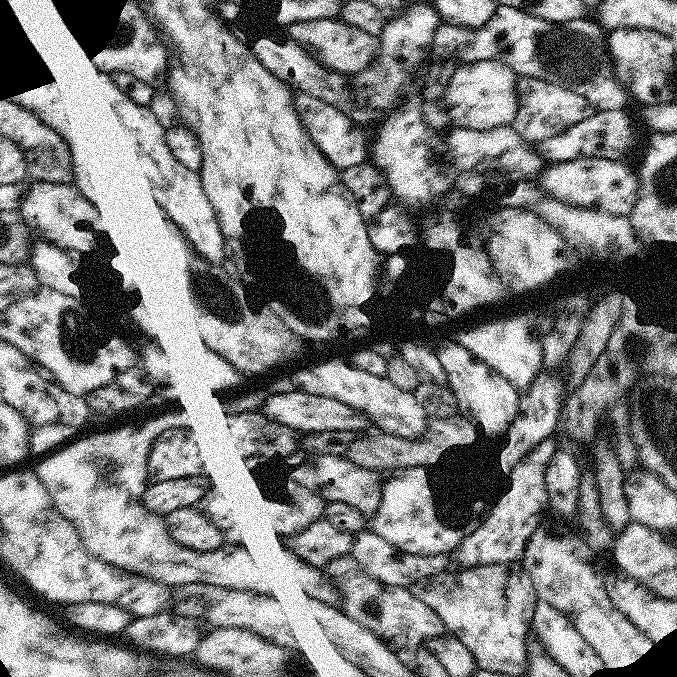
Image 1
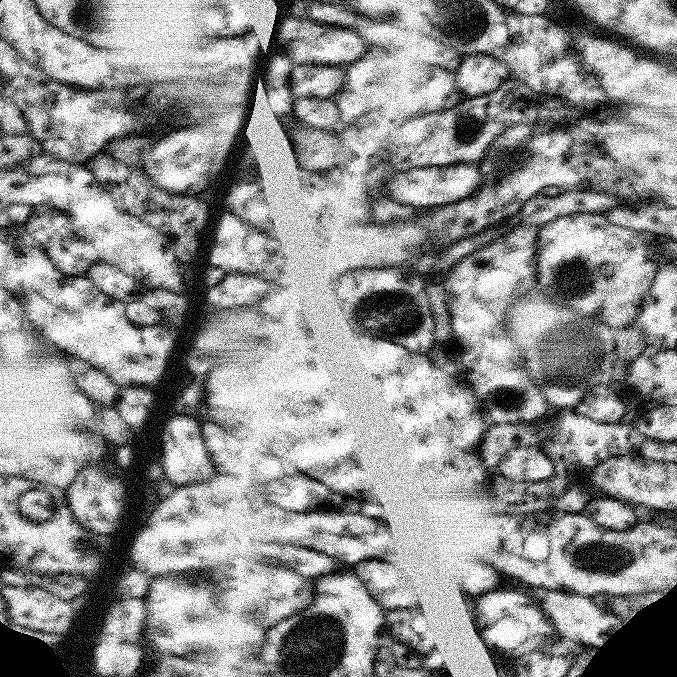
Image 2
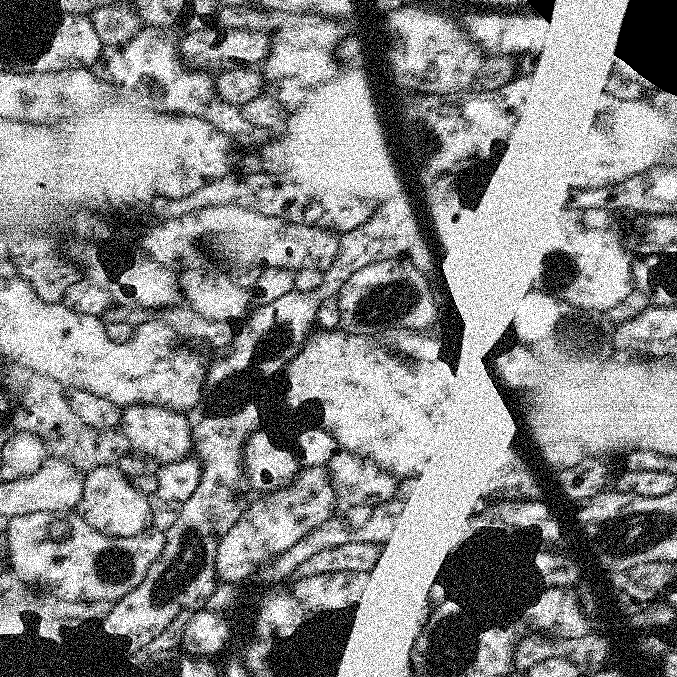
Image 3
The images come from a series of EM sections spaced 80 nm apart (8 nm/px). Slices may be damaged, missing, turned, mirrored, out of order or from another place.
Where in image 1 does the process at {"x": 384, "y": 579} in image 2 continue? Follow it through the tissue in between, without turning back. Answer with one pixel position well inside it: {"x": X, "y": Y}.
{"x": 331, "y": 41}

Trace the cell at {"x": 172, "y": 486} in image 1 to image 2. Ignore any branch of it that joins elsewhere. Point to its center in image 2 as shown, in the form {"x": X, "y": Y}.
{"x": 479, "y": 76}

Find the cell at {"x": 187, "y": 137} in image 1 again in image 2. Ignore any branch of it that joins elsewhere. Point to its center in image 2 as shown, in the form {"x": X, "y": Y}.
{"x": 531, "y": 464}

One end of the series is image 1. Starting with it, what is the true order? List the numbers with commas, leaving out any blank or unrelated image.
1, 3, 2

